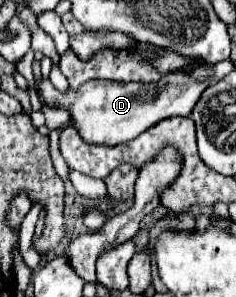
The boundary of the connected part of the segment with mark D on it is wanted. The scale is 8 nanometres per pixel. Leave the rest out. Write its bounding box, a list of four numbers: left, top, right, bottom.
[33,73,207,147]

